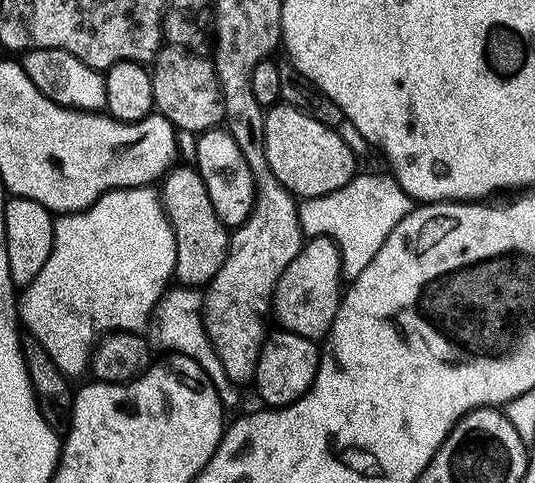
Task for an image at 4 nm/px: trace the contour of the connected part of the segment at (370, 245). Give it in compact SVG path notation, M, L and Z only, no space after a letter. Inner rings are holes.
M360 173L348 185L330 194L305 200L304 206L299 208L299 219L307 238L329 237L335 242L340 251L343 272L355 279L380 251L392 229L413 208L413 199L404 193L393 176Z

